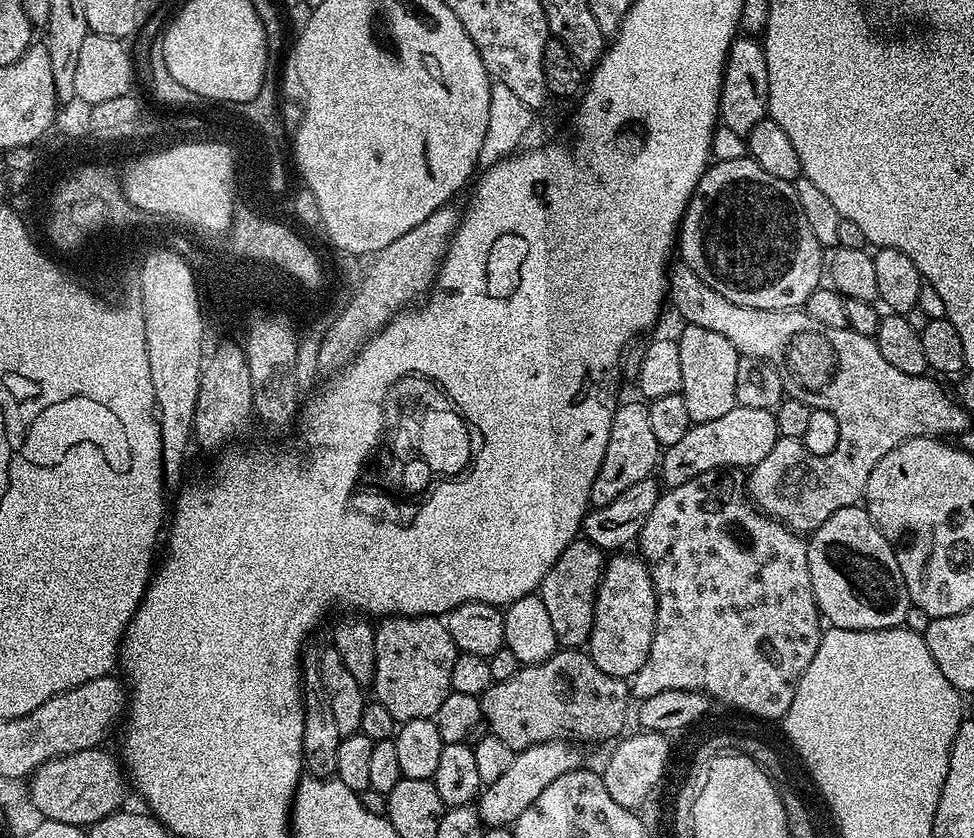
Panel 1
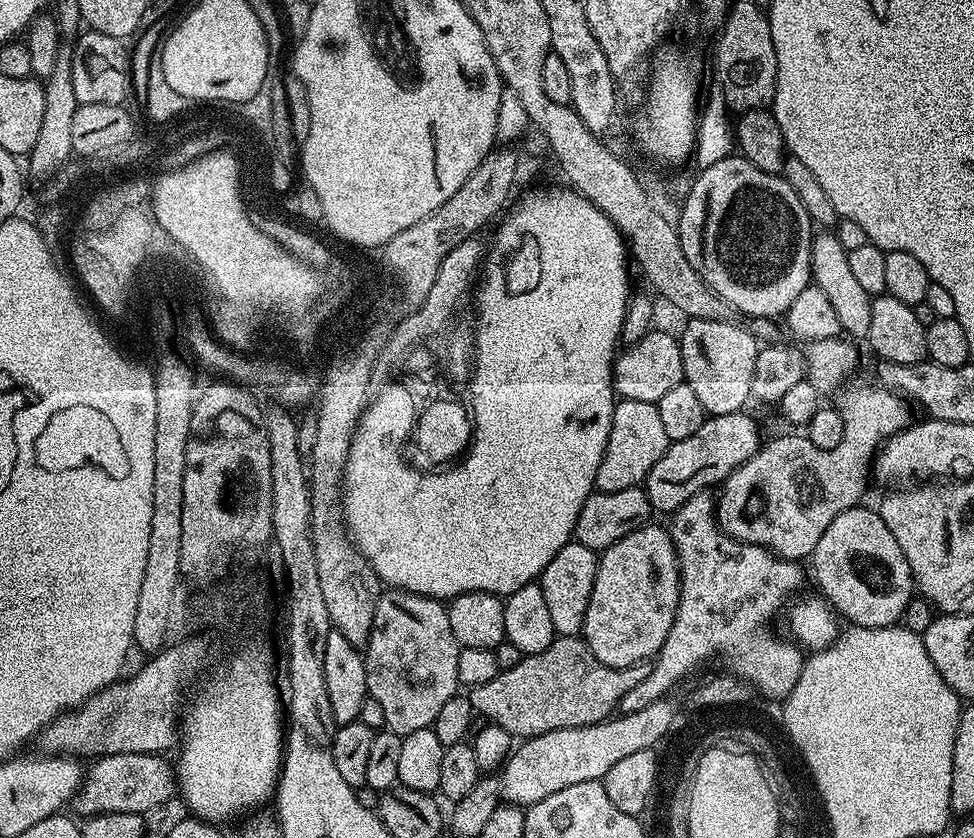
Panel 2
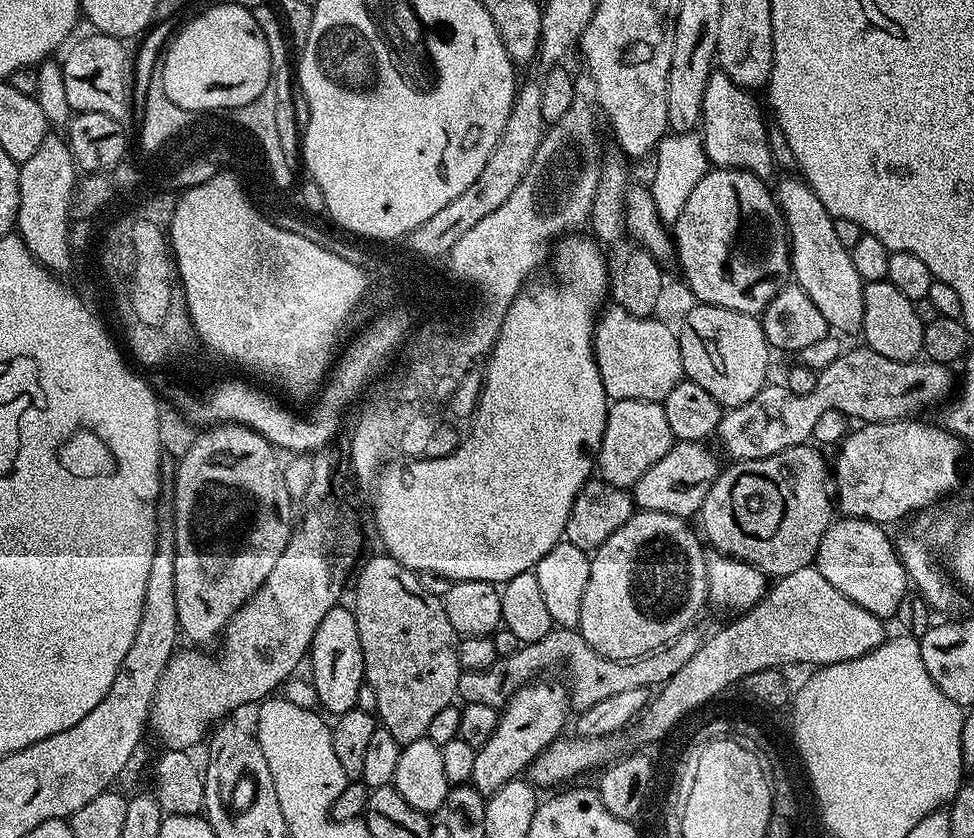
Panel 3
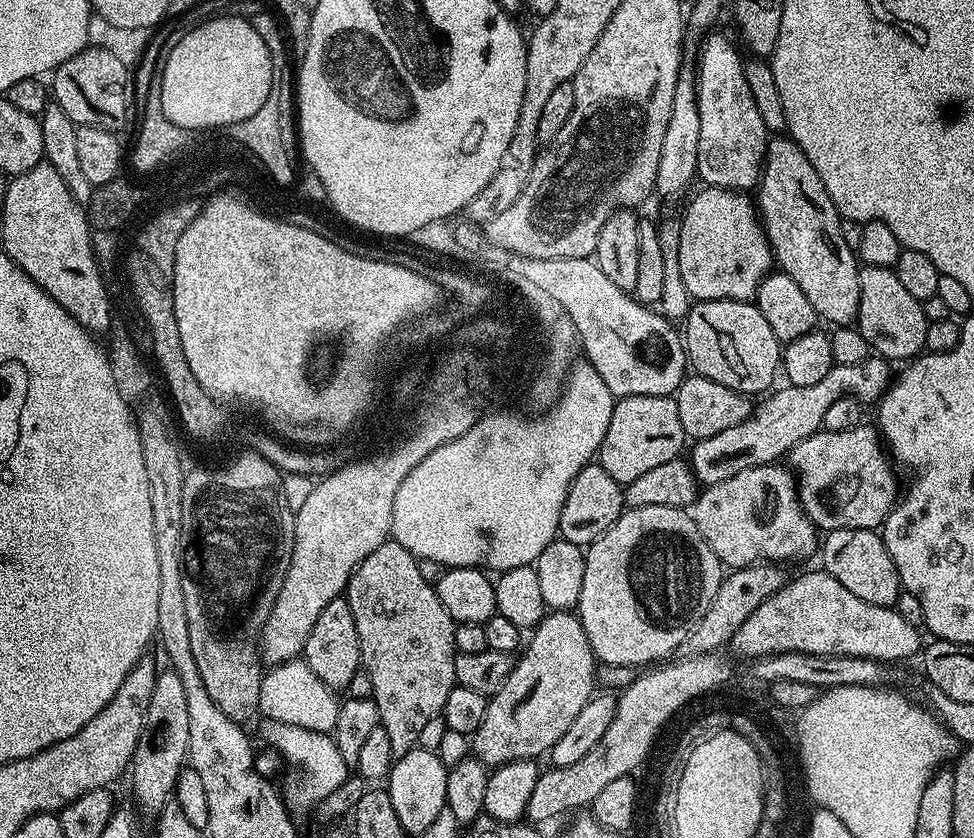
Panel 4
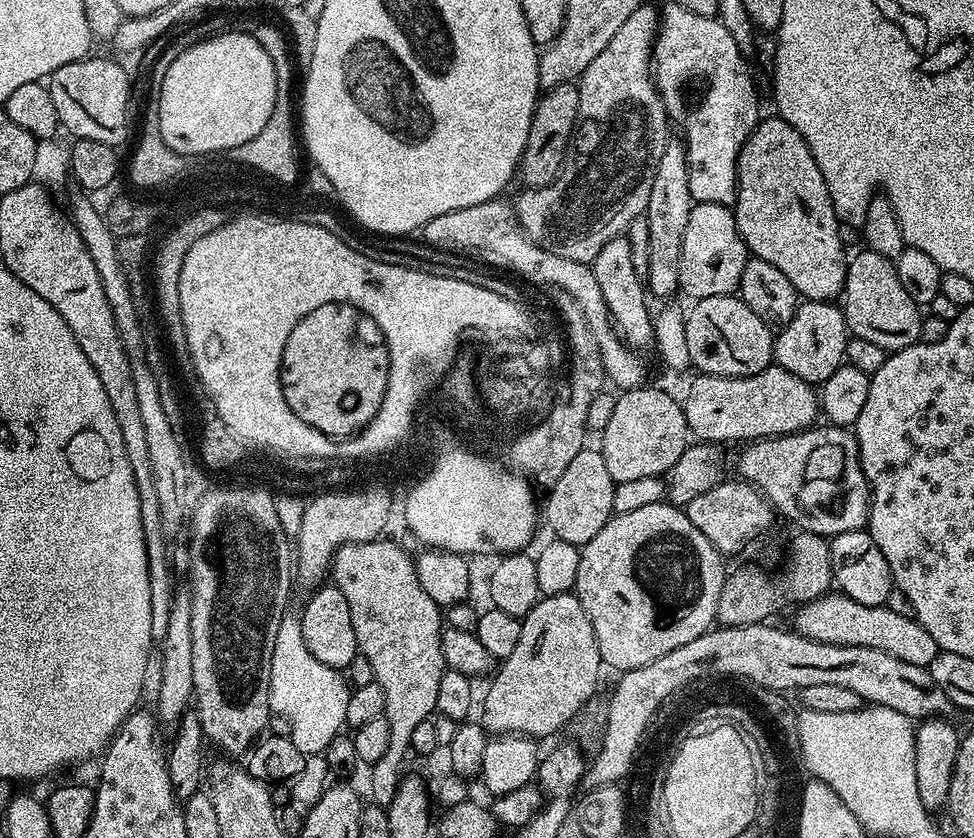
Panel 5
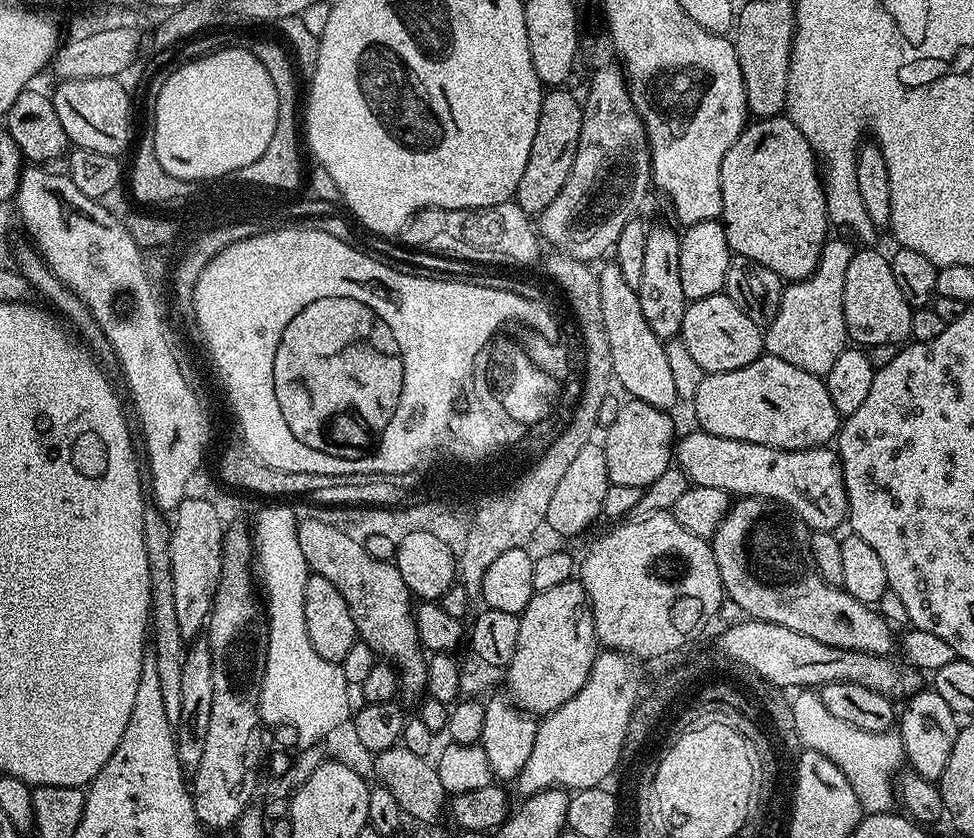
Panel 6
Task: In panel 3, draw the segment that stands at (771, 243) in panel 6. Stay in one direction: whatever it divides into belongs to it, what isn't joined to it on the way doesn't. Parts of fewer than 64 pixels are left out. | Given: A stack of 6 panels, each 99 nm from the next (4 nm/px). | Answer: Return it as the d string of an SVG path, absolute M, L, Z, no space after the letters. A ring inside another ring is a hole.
M803 178L784 180L780 185L775 185L774 195L784 212L784 221L788 224L788 235L792 246L792 276L795 283L799 284L802 290L806 290L806 294L810 294L810 302L818 306L822 318L826 318L828 327L833 333L859 333L864 326L862 314L864 313L864 285L866 282L858 274L858 270L854 270L852 253L846 246L842 246L842 241L834 230L834 217L828 213L826 206L822 206L818 194L814 194L808 181Z

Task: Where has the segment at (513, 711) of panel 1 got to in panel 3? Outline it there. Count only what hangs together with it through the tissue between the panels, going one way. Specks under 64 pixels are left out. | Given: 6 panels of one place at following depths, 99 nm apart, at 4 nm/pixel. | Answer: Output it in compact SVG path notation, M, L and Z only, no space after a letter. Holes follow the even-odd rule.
M696 626L688 628L678 634L678 638L650 654L642 654L633 660L611 660L591 648L579 630L553 627L552 632L546 634L546 638L533 644L525 644L514 654L497 658L488 669L481 672L461 671L458 678L458 696L464 704L481 704L500 710L519 688L535 681L539 672L564 664L568 671L566 687L571 707L577 713L582 713L590 706L598 706L598 702L606 702L606 698L614 698L614 694L653 686L652 684L662 686L667 680L674 678L674 674L678 674L678 670L682 670L682 666L686 666L686 662L690 662L690 658L694 658L694 654L698 654L698 650L704 645L705 633L700 633L698 629Z

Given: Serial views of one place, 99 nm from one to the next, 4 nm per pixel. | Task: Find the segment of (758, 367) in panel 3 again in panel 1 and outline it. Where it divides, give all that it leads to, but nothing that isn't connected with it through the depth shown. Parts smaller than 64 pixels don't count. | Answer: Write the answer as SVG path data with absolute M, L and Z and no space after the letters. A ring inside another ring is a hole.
M685 324L680 340L677 340L678 358L682 361L682 386L680 395L686 398L686 410L693 424L714 422L722 414L730 414L738 405L734 385L738 375L740 352L722 334L706 330L702 326Z

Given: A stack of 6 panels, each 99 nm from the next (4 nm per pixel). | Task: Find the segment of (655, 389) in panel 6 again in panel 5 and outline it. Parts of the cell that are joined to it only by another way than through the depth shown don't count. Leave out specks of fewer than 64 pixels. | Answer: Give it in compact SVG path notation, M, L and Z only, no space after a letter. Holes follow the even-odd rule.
M621 234L610 238L602 250L593 258L590 265L594 278L598 278L598 286L602 289L602 296L606 298L608 313L612 316L612 326L621 340L629 348L645 350L652 348L653 341L653 313L648 313L649 293L646 291L645 281L634 271L634 258L630 254L630 242L627 235Z

